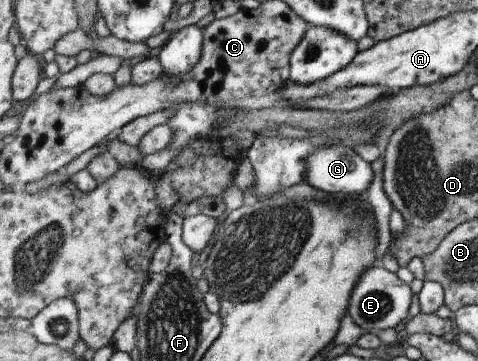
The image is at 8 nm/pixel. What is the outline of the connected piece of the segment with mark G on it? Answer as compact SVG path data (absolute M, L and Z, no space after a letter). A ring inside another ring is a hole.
M325 146L315 148L304 159L304 182L323 194L365 193L371 183L373 173L369 164L353 152L351 148Z

